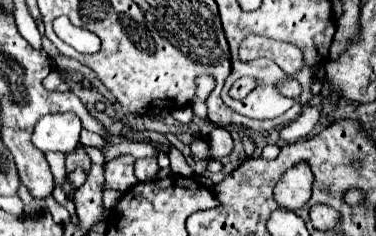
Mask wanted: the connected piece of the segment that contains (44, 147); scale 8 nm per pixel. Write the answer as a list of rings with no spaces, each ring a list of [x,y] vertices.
[[[46,114],[34,126],[32,144],[42,152],[72,152],[80,142],[80,118],[76,114]]]

